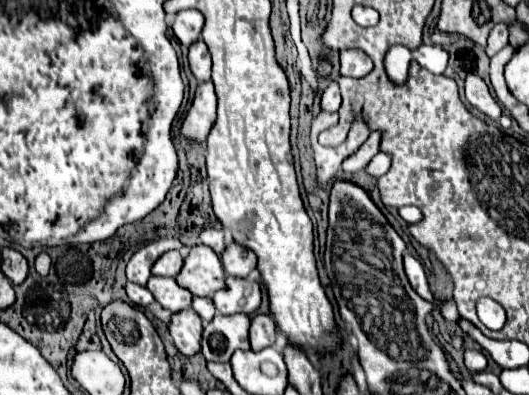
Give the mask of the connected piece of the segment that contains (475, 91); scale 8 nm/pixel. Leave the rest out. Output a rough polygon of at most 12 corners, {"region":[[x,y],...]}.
{"region":[[468,74],[466,100],[490,120],[498,120],[500,104],[486,82]]}

